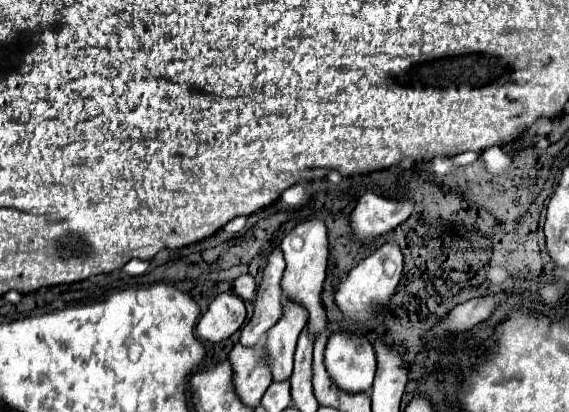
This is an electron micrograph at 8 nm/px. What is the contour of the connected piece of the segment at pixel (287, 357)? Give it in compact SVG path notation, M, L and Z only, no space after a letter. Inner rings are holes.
M284 298L282 318L266 334L266 356L274 380L288 380L294 366L296 340L308 322L308 310L298 302Z

